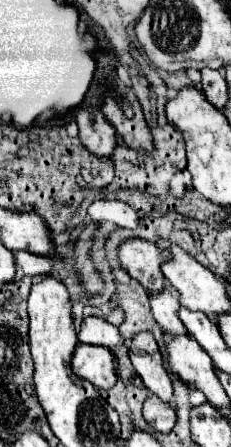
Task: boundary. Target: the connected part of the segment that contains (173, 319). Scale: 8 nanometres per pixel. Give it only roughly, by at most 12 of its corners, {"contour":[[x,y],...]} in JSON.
{"contour":[[166,282],[150,294],[150,308],[160,328],[186,334],[178,318],[178,290]]}

